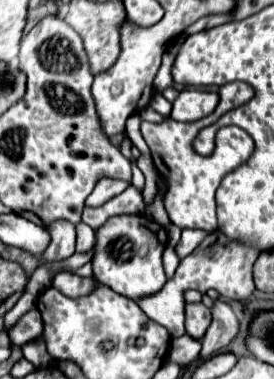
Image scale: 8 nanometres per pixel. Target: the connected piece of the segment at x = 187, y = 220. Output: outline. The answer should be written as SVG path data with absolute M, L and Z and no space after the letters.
M226 83L220 87L218 95L220 95L220 103L214 109L214 113L210 113L204 119L198 121L190 121L190 123L178 123L174 119L162 121L162 123L148 123L142 121L142 137L148 143L150 151L152 151L152 159L156 165L156 171L166 179L168 189L166 189L166 197L164 197L164 207L168 211L168 217L174 225L178 225L180 229L184 227L192 227L192 229L204 229L204 231L216 231L216 201L214 201L214 193L222 181L222 177L226 173L230 173L232 169L238 167L238 161L246 161L252 151L254 151L254 141L246 131L238 131L238 133L230 133L226 137L218 135L218 153L212 153L210 157L202 157L200 153L194 153L194 139L196 135L218 121L218 117L222 117L226 111L240 107L244 103L248 103L252 99L252 87L248 83Z

